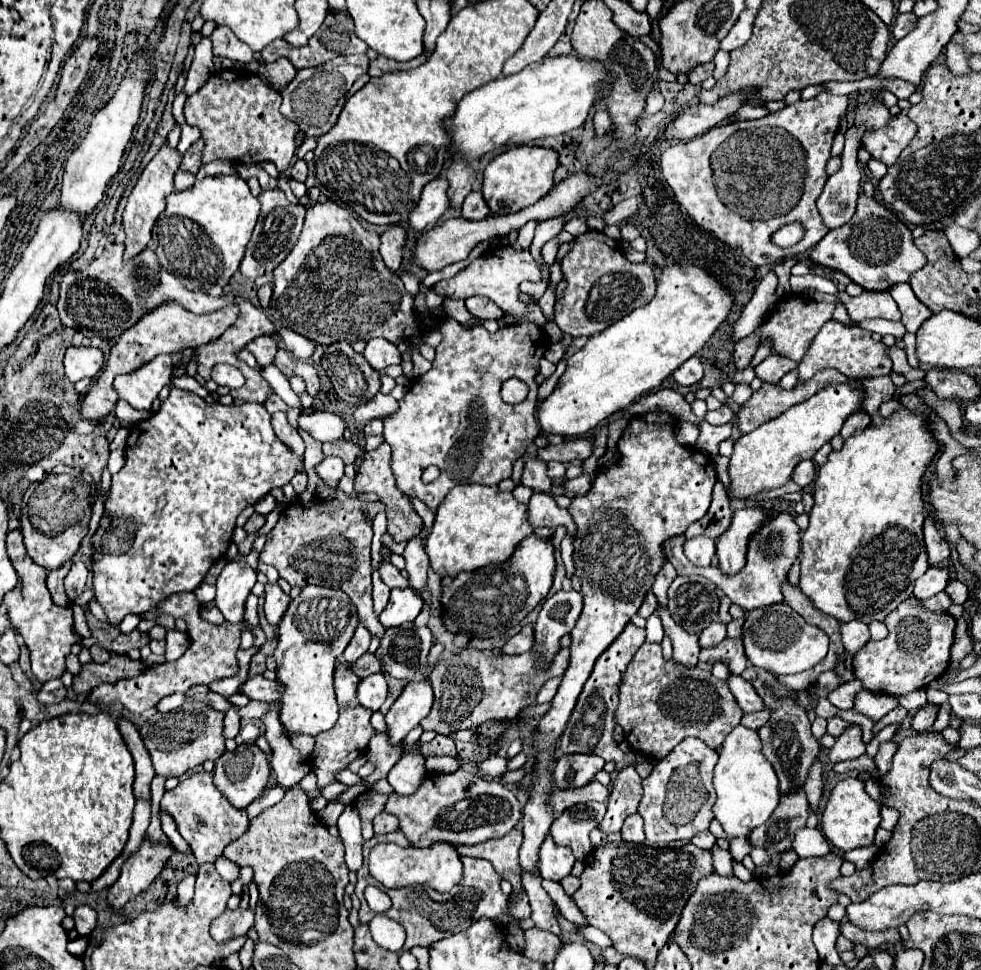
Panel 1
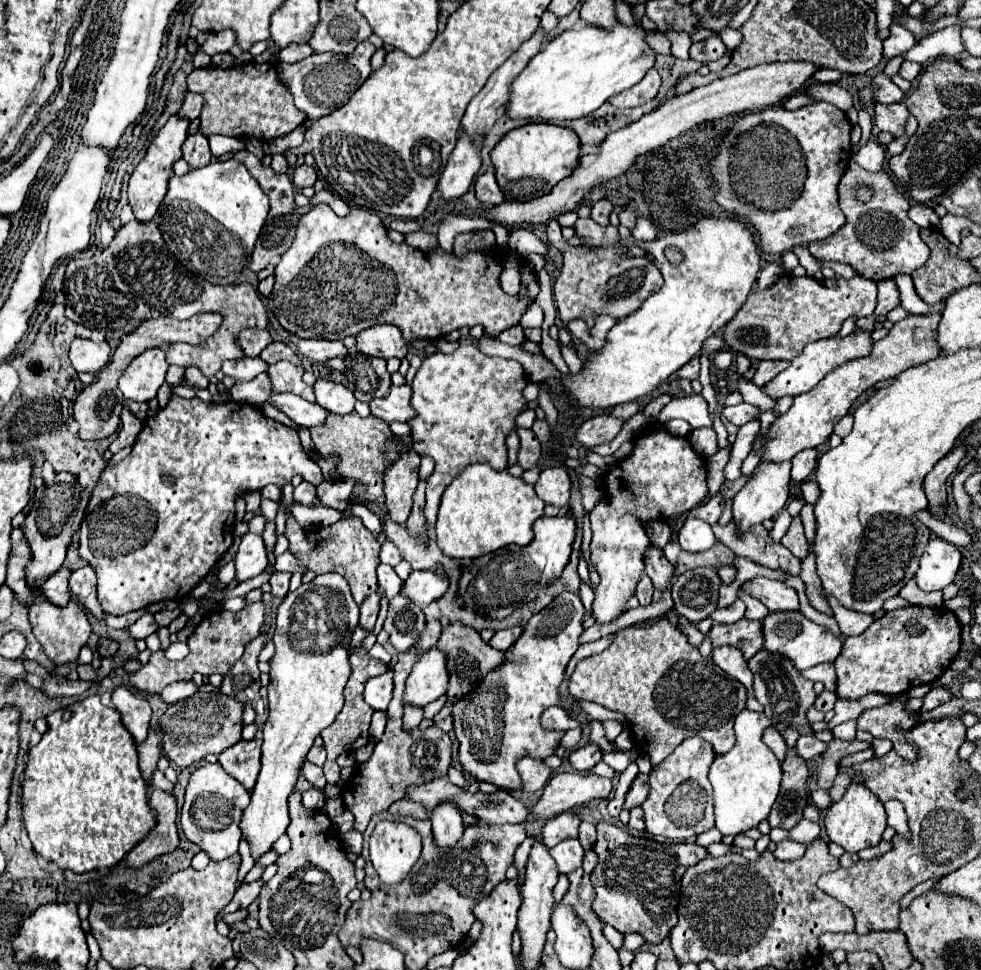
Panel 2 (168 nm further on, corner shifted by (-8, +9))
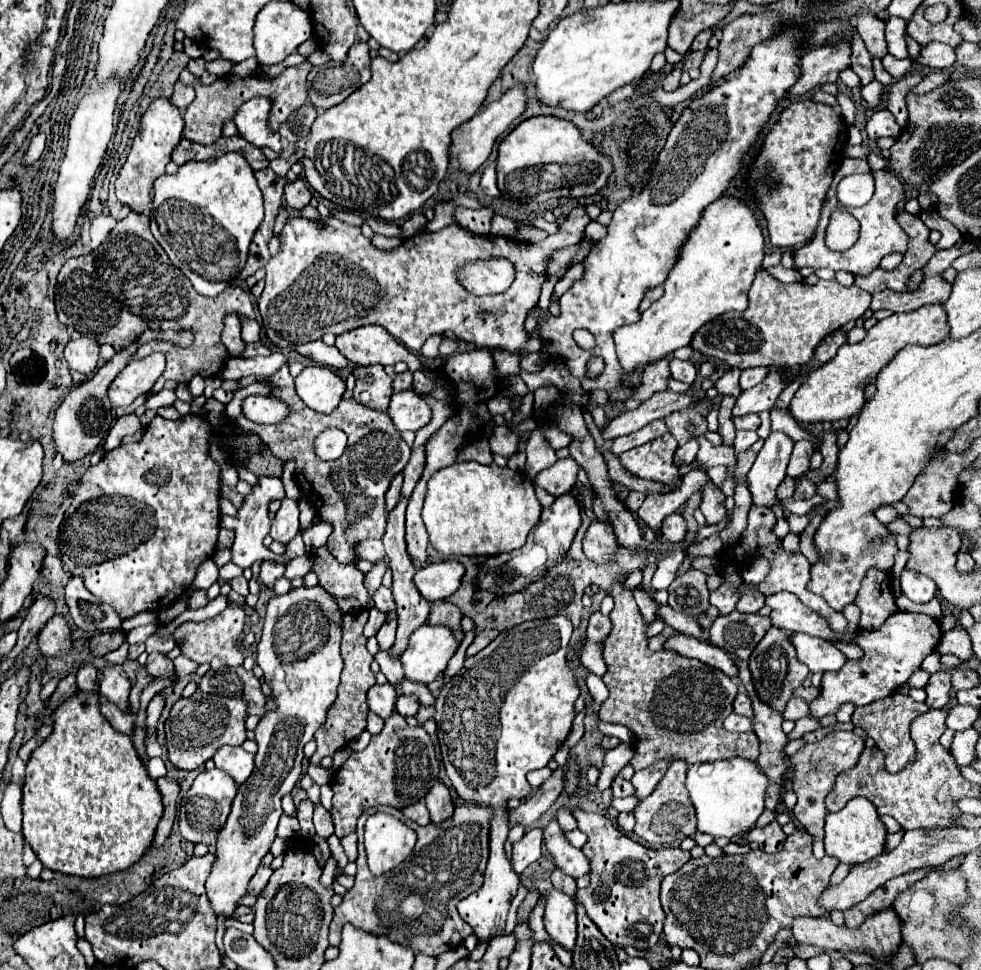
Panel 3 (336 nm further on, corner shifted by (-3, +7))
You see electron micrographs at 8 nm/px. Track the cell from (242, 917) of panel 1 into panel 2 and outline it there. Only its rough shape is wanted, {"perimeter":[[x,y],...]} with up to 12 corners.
{"perimeter":[[263,880],[241,884],[219,916],[247,906],[259,896]]}

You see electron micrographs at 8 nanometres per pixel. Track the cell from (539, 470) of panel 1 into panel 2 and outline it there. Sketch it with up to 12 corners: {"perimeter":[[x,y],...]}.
{"perimeter":[[517,428],[521,446],[517,462],[523,470],[537,466],[541,444],[529,428]]}

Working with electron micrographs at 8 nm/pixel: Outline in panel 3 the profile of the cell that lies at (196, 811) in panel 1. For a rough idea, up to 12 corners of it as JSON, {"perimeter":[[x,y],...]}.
{"perimeter":[[200,772],[178,810],[180,834],[216,844],[236,782]]}

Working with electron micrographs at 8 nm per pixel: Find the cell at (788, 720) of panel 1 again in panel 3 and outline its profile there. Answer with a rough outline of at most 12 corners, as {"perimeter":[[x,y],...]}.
{"perimeter":[[770,628],[748,666],[756,694],[782,714],[810,670],[790,632]]}

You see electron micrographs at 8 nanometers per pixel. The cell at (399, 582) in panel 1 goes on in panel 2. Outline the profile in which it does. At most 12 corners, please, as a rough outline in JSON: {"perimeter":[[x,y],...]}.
{"perimeter":[[391,540],[381,546],[381,562],[395,566],[403,560]]}

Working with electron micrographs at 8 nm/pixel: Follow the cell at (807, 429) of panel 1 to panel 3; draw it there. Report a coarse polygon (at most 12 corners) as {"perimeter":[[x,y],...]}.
{"perimeter":[[942,306],[892,314],[840,346],[790,402],[802,426],[858,414],[904,346],[946,336]]}

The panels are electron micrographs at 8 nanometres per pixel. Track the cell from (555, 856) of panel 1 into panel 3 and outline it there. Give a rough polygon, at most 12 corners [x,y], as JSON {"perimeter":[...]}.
{"perimeter":[[552,820],[544,842],[554,866],[578,878],[590,872],[582,850],[574,848],[564,830]]}

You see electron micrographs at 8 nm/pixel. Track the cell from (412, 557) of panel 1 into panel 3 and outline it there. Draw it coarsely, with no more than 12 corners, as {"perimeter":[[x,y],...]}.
{"perimeter":[[424,446],[414,448],[404,472],[402,498],[410,498],[424,470]]}

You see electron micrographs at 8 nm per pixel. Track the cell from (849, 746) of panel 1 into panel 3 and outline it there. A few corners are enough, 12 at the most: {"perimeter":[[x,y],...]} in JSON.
{"perimeter":[[832,732],[790,758],[798,802],[792,814],[824,834],[824,798],[854,766],[864,740]]}

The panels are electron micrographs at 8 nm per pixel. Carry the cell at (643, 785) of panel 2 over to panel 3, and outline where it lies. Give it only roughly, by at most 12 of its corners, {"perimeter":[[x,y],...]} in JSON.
{"perimeter":[[658,762],[632,776],[634,796],[644,800],[662,780],[668,762]]}

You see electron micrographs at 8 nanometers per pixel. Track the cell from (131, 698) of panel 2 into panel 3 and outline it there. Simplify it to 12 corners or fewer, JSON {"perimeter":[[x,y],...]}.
{"perimeter":[[120,666],[102,670],[100,692],[126,714],[132,684]]}

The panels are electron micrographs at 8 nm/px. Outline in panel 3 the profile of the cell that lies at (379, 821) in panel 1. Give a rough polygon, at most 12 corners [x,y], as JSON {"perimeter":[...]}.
{"perimeter":[[422,802],[402,808],[404,816],[420,826],[430,824]]}

